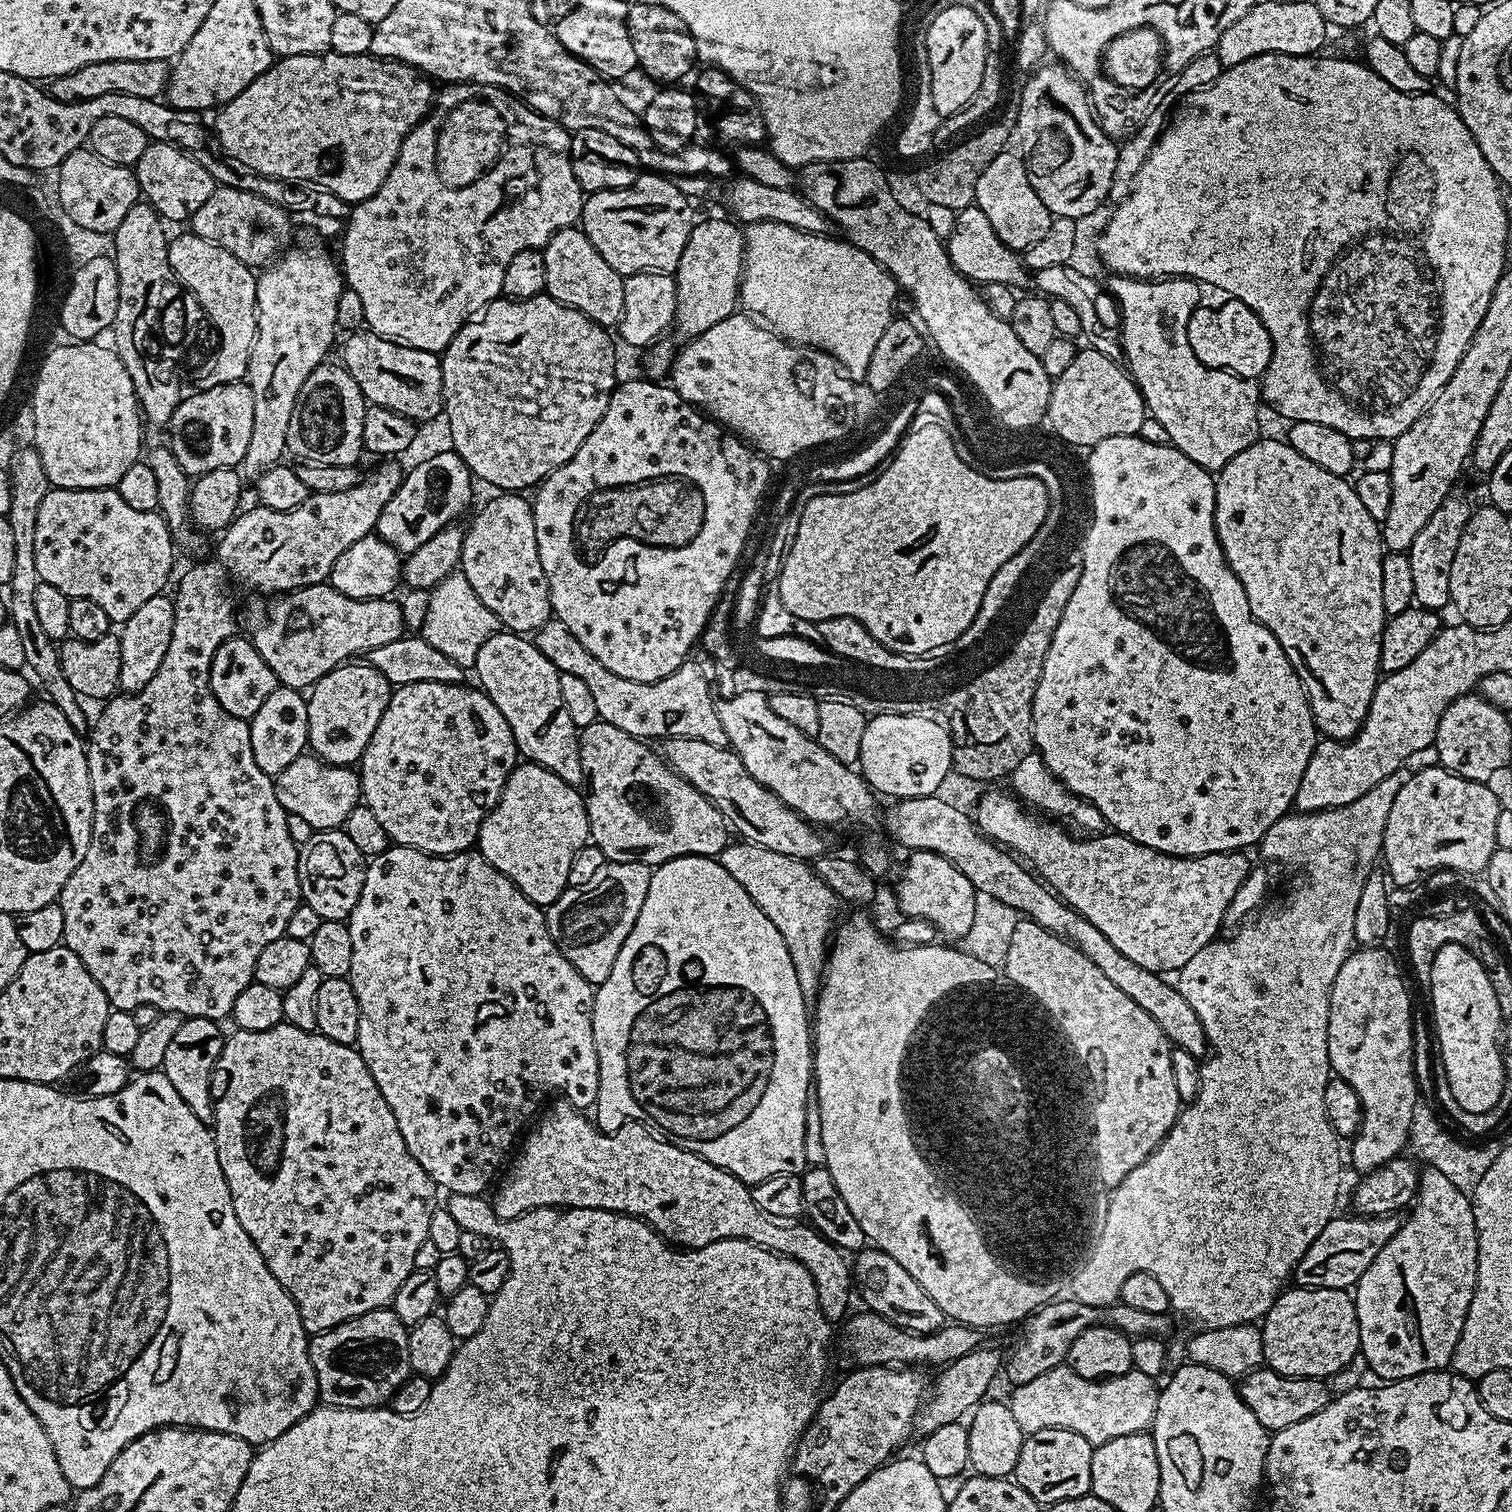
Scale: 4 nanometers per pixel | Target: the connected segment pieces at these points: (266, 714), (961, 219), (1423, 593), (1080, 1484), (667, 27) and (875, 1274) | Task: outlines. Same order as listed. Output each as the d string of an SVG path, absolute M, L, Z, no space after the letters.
M277 686L270 694L270 698L262 702L258 714L254 714L248 721L248 729L250 750L254 750L254 762L258 762L258 770L275 778L282 770L286 770L286 766L290 766L290 762L294 762L294 758L305 755L308 748L308 701L305 693L294 688Z
M973 204L970 207L961 208L957 216L950 236L946 238L948 256L951 264L968 280L984 286L990 284L1005 284L1011 288L1019 288L1026 280L1026 272L1021 262L1019 253L1005 246L998 238L993 226L986 218L986 214Z
M1449 494L1430 514L1426 526L1418 530L1418 538L1409 546L1407 555L1410 562L1410 578L1413 582L1412 599L1419 607L1433 610L1444 610L1449 607L1452 595L1450 594L1450 566L1454 563L1454 553L1458 550L1458 541L1462 538L1462 530L1466 530L1466 522L1470 522L1474 511L1464 496Z
M1043 1428L1029 1432L1022 1442L1022 1454L1018 1454L1015 1482L1042 1506L1087 1496L1092 1490L1090 1462L1093 1447L1093 1444L1086 1442L1086 1438L1082 1438L1082 1434L1074 1430Z
M658 2L629 3L628 29L630 42L634 42L634 54L639 71L641 73L644 71L650 79L664 80L660 82L680 82L688 71L691 73L697 67L696 40L690 34L686 22L682 22L682 18L674 14L674 10Z
M867 1246L851 1261L852 1278L855 1291L864 1299L863 1307L870 1312L877 1312L882 1318L894 1322L907 1332L937 1332L944 1327L946 1317L944 1311L910 1278L910 1274L890 1254L880 1248Z

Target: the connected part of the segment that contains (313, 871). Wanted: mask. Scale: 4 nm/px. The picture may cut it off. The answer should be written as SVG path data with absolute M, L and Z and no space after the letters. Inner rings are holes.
M316 830L300 853L300 895L321 920L347 921L362 894L368 869L366 857L342 830Z

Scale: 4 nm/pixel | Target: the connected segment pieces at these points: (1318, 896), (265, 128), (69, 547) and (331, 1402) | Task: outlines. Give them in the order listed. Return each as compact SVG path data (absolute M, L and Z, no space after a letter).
M1398 771L1390 774L1390 778L1382 778L1382 782L1378 782L1374 790L1366 790L1362 798L1341 808L1327 808L1321 812L1293 811L1283 816L1278 822L1274 822L1274 826L1266 830L1263 840L1260 841L1259 851L1264 851L1266 859L1273 860L1276 864L1285 864L1286 867L1308 876L1308 880L1302 881L1285 898L1285 908L1272 908L1269 912L1261 911L1253 915L1251 919L1241 923L1233 931L1237 932L1229 940L1217 938L1212 943L1202 946L1202 950L1198 950L1198 954L1194 954L1194 958L1186 962L1186 966L1179 968L1174 980L1176 989L1182 994L1182 998L1186 998L1186 1002L1190 1002L1190 1010L1198 1014L1204 1027L1204 1037L1208 1039L1210 1055L1200 1064L1198 1094L1187 1106L1184 1106L1184 1109L1183 1107L1179 1109L1174 1126L1165 1134L1163 1142L1142 1163L1134 1166L1134 1170L1130 1170L1130 1174L1126 1174L1121 1184L1110 1192L1108 1213L1102 1225L1101 1237L1097 1246L1094 1247L1094 1255L1082 1274L1078 1275L1070 1287L1071 1295L1078 1302L1086 1302L1086 1306L1094 1306L1103 1310L1109 1304L1119 1301L1122 1282L1126 1282L1130 1274L1145 1272L1154 1274L1158 1282L1165 1287L1169 1307L1174 1312L1176 1310L1198 1323L1198 1326L1203 1329L1255 1323L1263 1319L1265 1313L1276 1303L1277 1297L1287 1285L1287 1278L1289 1280L1293 1275L1302 1254L1310 1250L1310 1242L1314 1242L1314 1238L1322 1234L1326 1222L1330 1222L1337 1215L1336 1199L1340 1196L1340 1144L1342 1140L1336 1135L1334 1126L1330 1126L1326 1118L1326 1082L1330 1078L1328 996L1332 992L1338 970L1342 970L1342 962L1346 962L1349 952L1353 951L1356 944L1354 914L1358 910L1358 898L1362 894L1365 876L1375 865L1372 863L1375 860L1377 863L1381 855L1384 847L1386 818L1390 818L1390 806L1394 806L1394 798L1398 790L1402 790L1405 779L1405 773Z
M329 50L282 56L261 76L256 76L254 82L250 82L250 86L238 94L238 98L226 102L215 113L214 136L220 139L221 146L225 148L223 151L245 169L260 176L318 182L318 186L334 190L338 198L355 206L370 198L370 194L374 194L378 186L386 182L386 174L390 174L406 134L410 134L415 124L429 115L431 86L409 64L381 60L371 54L351 56Z
M49 487L42 507L38 510L38 527L34 533L34 562L41 581L62 590L69 598L90 598L98 602L112 619L113 625L124 621L150 598L165 591L164 583L172 572L172 543L174 537L159 511L134 510L110 488Z
M391 1307L379 1308L378 1310L370 1310L361 1316L355 1316L353 1320L342 1322L338 1326L334 1326L325 1332L315 1333L309 1339L308 1353L310 1354L310 1362L314 1366L314 1374L318 1382L318 1396L321 1401L329 1408L367 1408L369 1410L376 1410L379 1404L384 1404L404 1383L407 1382L408 1376L412 1372L410 1366L410 1354L408 1353L408 1328L398 1318L398 1314L394 1314Z

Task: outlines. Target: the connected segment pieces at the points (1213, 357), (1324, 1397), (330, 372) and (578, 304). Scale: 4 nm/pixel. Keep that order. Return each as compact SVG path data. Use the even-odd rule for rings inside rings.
M1228 304L1228 308L1221 309L1222 314L1199 314L1192 318L1192 344L1190 350L1206 367L1211 364L1220 364L1220 370L1240 376L1244 380L1259 381L1264 372L1270 366L1272 348L1269 345L1268 336L1264 336L1264 328L1256 324L1256 316L1252 316L1247 308L1240 308L1240 304Z
M1267 1366L1256 1367L1244 1376L1239 1381L1238 1391L1242 1402L1272 1434L1286 1430L1286 1426L1294 1426L1294 1422L1302 1422L1302 1418L1310 1418L1310 1414L1318 1414L1318 1410L1326 1407L1330 1399L1328 1385L1323 1379L1310 1376L1283 1376Z
M321 362L302 382L302 390L298 390L298 398L294 402L294 410L290 414L289 429L285 442L287 451L297 456L297 461L310 464L324 464L327 468L334 466L353 466L356 459L364 452L362 442L362 422L366 418L366 401L362 390L358 390L358 382L350 378L343 363L328 364Z
M576 226L558 230L550 238L550 242L544 245L542 251L546 262L546 286L544 292L553 296L558 302L586 314L586 318L590 318L596 324L600 324L609 330L615 329L620 323L620 315L622 314L624 277L617 274L614 266L610 266L610 262L606 262L606 258L602 258L602 254L598 254L598 250L594 250L590 238L586 238L583 230Z

